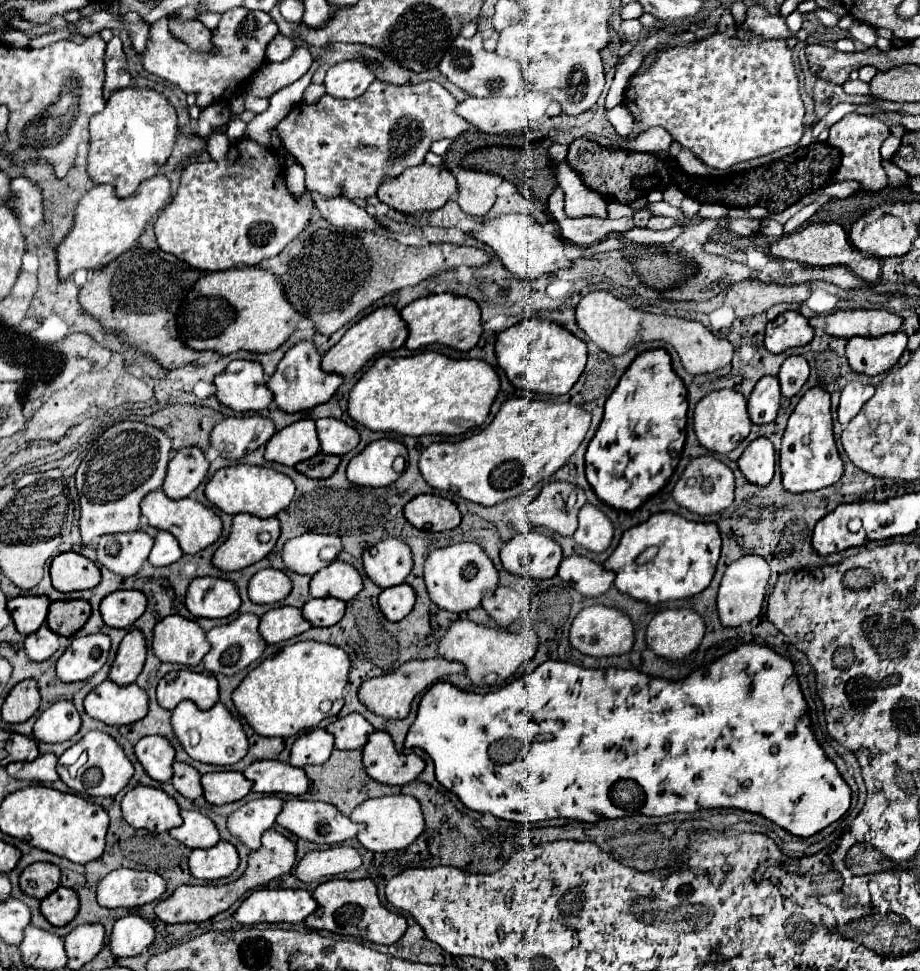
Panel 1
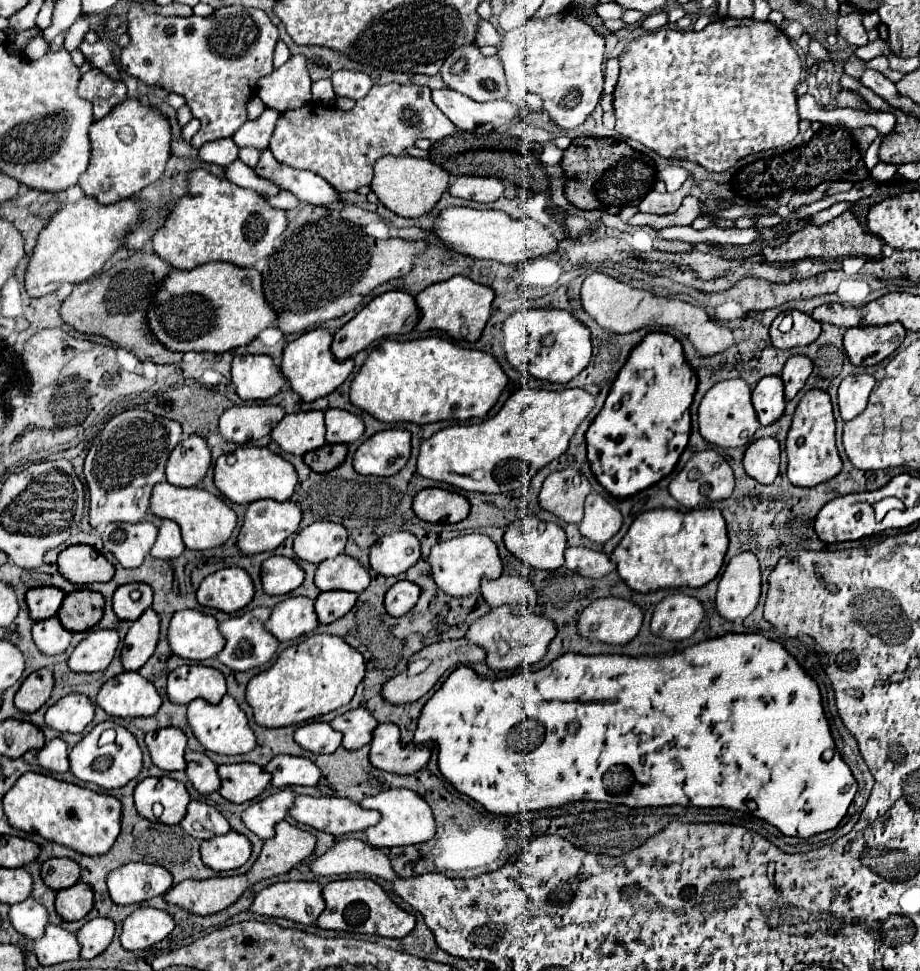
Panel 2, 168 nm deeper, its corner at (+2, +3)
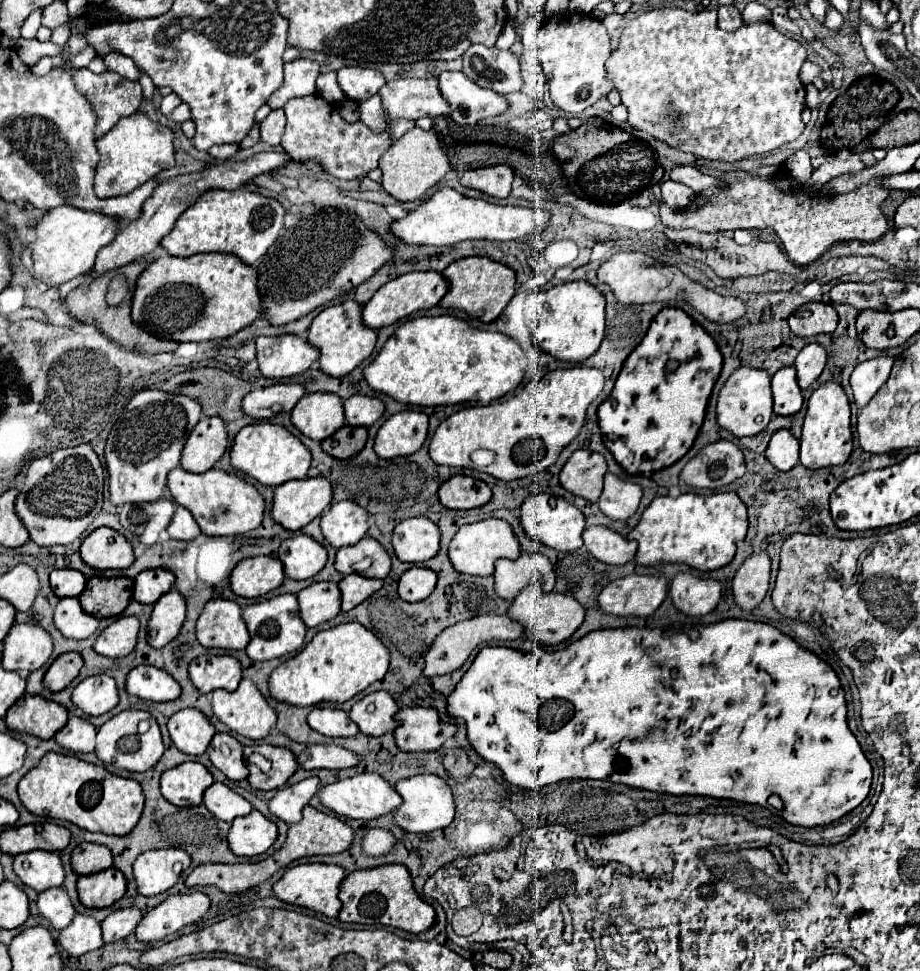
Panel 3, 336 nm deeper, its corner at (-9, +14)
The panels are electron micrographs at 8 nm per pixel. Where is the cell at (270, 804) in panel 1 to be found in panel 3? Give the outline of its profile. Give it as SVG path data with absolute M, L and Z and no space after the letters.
M317 776L305 778L293 786L279 788L275 798L269 802L269 808L277 818L285 820L287 824L295 824L303 818L303 814L301 814L303 808L319 792L319 788L321 788L321 784L319 784Z

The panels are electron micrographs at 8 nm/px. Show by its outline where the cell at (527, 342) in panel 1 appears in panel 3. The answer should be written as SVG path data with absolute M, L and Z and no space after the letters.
M585 280L565 282L551 290L533 292L527 300L527 320L537 346L547 354L565 362L583 362L601 346L605 334L605 296Z

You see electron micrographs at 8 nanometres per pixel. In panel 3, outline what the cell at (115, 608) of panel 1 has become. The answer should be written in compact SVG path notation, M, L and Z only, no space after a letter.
M165 568L145 570L135 578L133 598L141 604L155 604L163 594L171 590L175 584L175 576Z

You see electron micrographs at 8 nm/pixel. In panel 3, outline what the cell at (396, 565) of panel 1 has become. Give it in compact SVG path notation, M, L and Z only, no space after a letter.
M409 518L395 526L393 548L401 562L425 562L439 552L439 526L425 518Z

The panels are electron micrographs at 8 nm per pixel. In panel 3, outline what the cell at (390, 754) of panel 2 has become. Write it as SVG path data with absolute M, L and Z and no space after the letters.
M401 708L395 718L401 722L395 730L395 742L403 752L439 750L457 732L455 724L441 722L435 708Z

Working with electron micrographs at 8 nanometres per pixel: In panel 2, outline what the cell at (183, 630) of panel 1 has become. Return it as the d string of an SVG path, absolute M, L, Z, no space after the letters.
M196 609L176 611L168 625L168 645L174 655L204 661L224 649L224 637L218 631L218 623L212 615L204 615Z

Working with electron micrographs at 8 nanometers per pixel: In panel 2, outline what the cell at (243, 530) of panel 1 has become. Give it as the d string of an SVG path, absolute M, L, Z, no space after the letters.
M272 499L254 501L246 509L236 547L242 555L274 551L288 535L298 529L300 519L302 515L296 503L278 503Z

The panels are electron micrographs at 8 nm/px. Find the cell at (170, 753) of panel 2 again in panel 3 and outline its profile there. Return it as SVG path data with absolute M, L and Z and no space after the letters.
M179 710L169 718L167 728L175 746L193 756L203 754L215 736L215 726L201 710Z

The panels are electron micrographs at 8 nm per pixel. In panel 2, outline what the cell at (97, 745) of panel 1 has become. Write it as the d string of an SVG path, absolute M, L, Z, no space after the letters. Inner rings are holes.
M104 721L98 723L88 735L84 735L74 749L70 751L70 773L84 781L84 783L94 783L102 789L116 789L116 787L124 787L128 781L132 781L140 769L142 769L142 751L134 739L134 735L130 731L126 731L124 727L112 723L112 721ZM104 729L114 729L116 731L116 741L112 745L106 747L98 747L98 737Z

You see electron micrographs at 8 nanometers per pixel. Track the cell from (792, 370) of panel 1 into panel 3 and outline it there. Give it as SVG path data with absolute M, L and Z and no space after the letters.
M809 344L799 352L795 360L795 370L797 370L797 382L801 390L811 386L819 378L819 374L825 368L825 362L827 362L827 354L819 344Z

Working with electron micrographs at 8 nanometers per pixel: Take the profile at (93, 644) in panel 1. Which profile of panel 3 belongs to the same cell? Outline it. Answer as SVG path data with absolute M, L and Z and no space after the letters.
M121 616L109 624L95 642L95 652L107 658L119 658L133 652L139 636L139 620L133 616Z

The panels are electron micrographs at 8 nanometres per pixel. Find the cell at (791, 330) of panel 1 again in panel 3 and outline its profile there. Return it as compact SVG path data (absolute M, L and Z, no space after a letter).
M809 302L803 304L801 310L809 310L811 316L791 316L789 326L797 336L817 336L817 334L831 334L839 322L835 308L825 302Z

